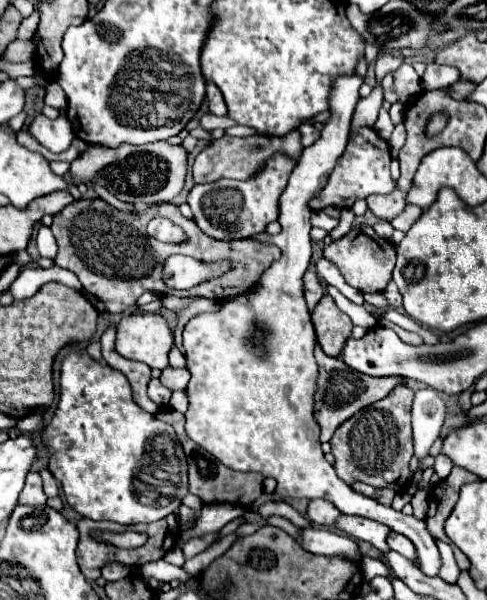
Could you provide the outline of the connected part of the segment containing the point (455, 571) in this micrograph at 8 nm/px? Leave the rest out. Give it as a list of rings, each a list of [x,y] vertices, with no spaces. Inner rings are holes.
[[[438,542],[438,548],[440,548],[440,556],[442,556],[442,568],[440,568],[440,578],[446,580],[446,584],[456,584],[458,576],[460,576],[460,568],[456,566],[454,562],[454,554],[452,554],[452,548],[446,544],[446,542]]]

